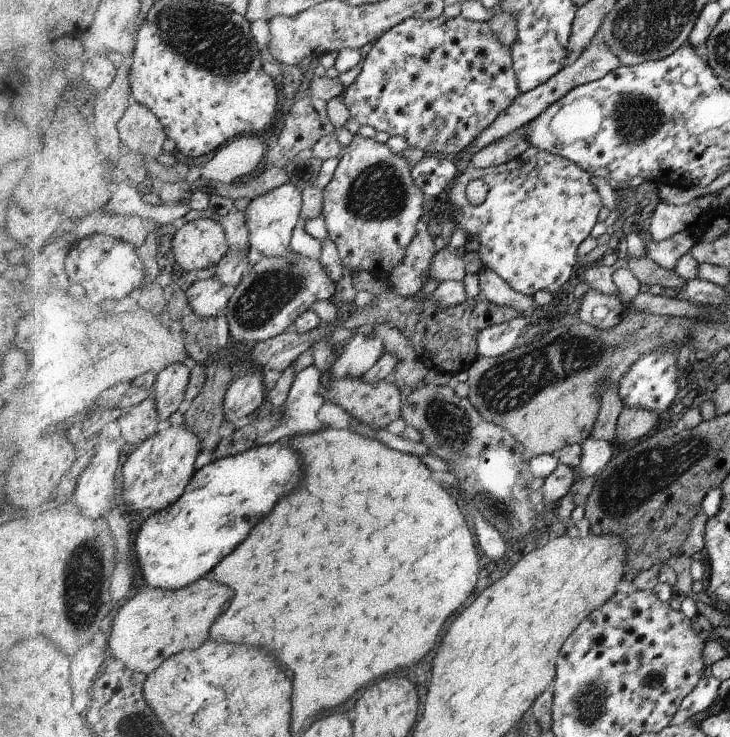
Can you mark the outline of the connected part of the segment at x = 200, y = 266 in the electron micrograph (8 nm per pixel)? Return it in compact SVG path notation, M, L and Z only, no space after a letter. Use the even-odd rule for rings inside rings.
M210 218L181 223L172 244L178 264L193 273L220 265L231 252L225 226Z

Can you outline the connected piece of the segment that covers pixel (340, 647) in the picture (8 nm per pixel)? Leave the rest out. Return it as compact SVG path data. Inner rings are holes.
M324 428L311 435L295 435L290 446L306 454L306 466L310 466L310 478L306 478L306 486L302 486L302 490L298 490L294 498L286 498L286 502L282 502L282 506L278 506L278 510L274 510L274 514L266 522L262 522L262 526L258 526L258 530L254 530L254 534L230 558L226 558L226 562L222 562L222 566L216 568L216 578L220 582L234 586L238 590L238 598L234 598L230 610L214 624L211 638L222 642L222 636L226 636L226 640L230 642L242 642L244 638L258 636L250 620L256 622L256 618L262 618L264 620L264 626L260 630L262 644L270 646L272 650L278 650L278 662L282 666L288 666L286 670L292 672L294 710L300 720L306 720L324 710L344 704L352 694L356 694L370 680L376 680L388 672L408 670L414 664L418 664L436 646L444 622L468 600L468 596L476 588L480 558L478 558L478 548L474 544L474 536L468 530L468 524L456 504L456 498L450 496L440 484L432 480L430 470L422 464L418 456L395 451L376 439L355 434L348 429Z

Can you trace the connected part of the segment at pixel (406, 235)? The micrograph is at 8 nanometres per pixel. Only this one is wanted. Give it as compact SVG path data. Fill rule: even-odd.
M358 132L350 145L343 148L333 177L324 188L322 214L329 239L336 244L340 260L352 274L366 270L370 274L387 277L401 266L408 246L416 236L416 224L424 216L424 193L414 184L411 166L403 154L395 155L385 144L366 139Z

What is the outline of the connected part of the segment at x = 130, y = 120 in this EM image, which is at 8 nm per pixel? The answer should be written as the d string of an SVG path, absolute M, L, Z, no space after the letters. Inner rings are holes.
M134 101L120 121L119 131L127 150L148 156L164 152L164 142L169 138L163 120L137 101Z

